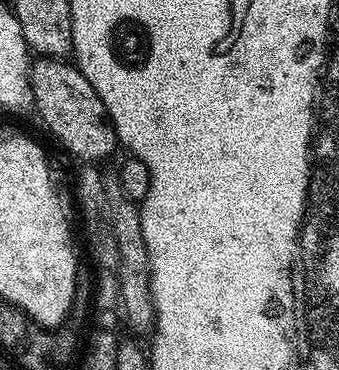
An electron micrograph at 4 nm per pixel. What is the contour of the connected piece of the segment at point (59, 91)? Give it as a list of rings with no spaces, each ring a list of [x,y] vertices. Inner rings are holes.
[[[39,57],[31,63],[31,100],[43,125],[83,163],[102,163],[117,149],[115,126],[107,118],[101,95],[93,91],[93,83],[81,75],[74,63],[54,57]]]

